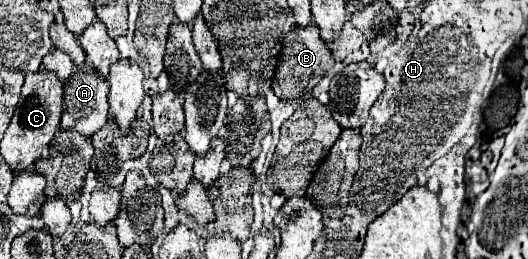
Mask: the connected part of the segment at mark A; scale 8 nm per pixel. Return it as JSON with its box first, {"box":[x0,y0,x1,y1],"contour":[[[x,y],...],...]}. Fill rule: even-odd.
{"box":[62,64,108,136],"contour":[[[82,64],[72,72],[72,76],[64,82],[64,110],[62,110],[62,128],[76,128],[84,132],[84,136],[92,136],[100,130],[108,120],[108,82],[100,76],[90,64]]]}

